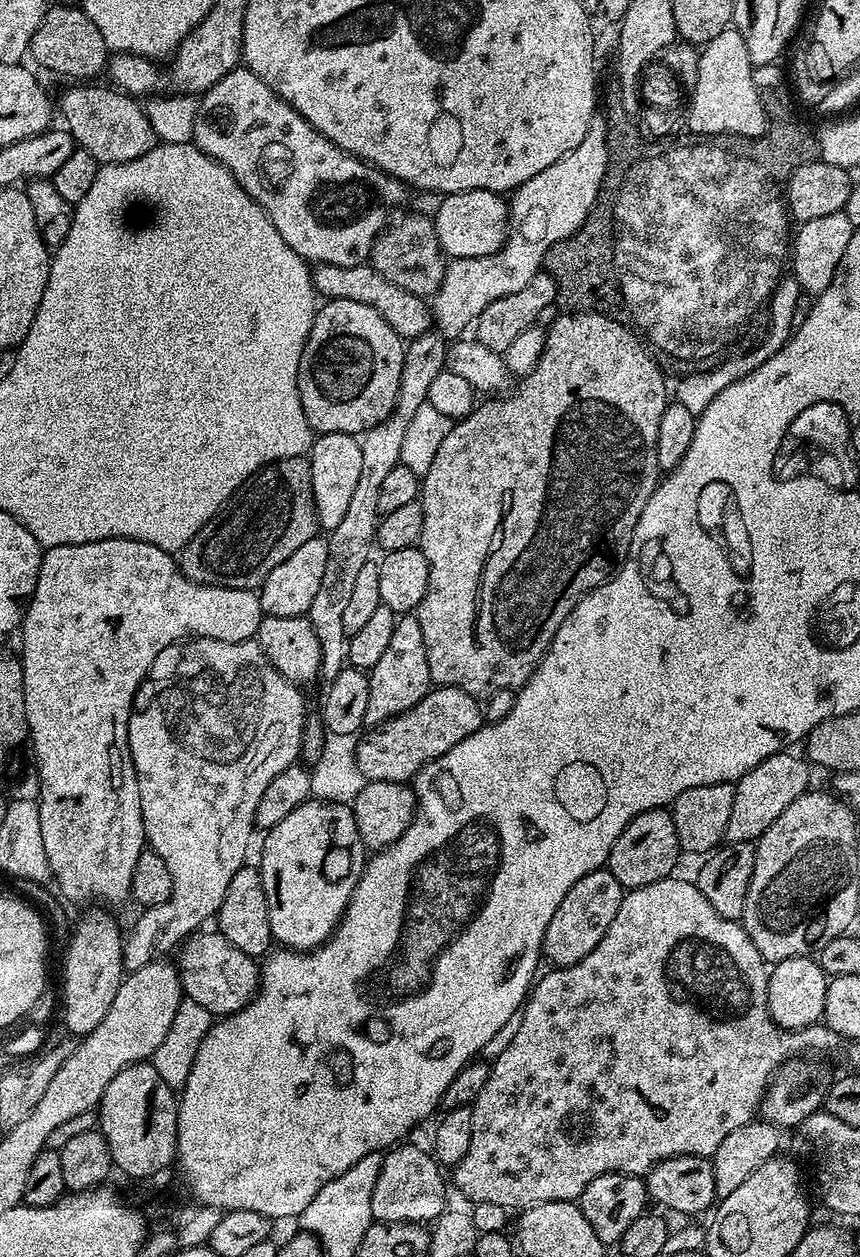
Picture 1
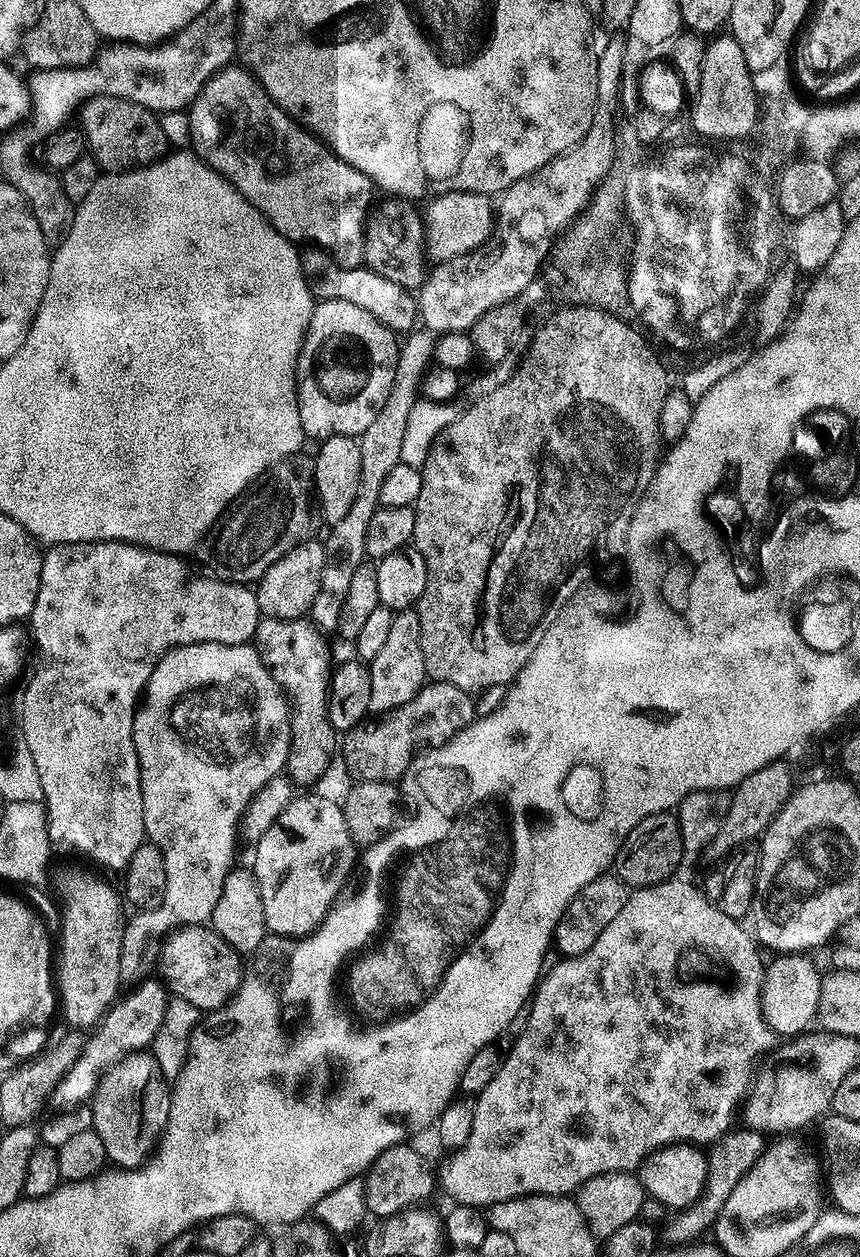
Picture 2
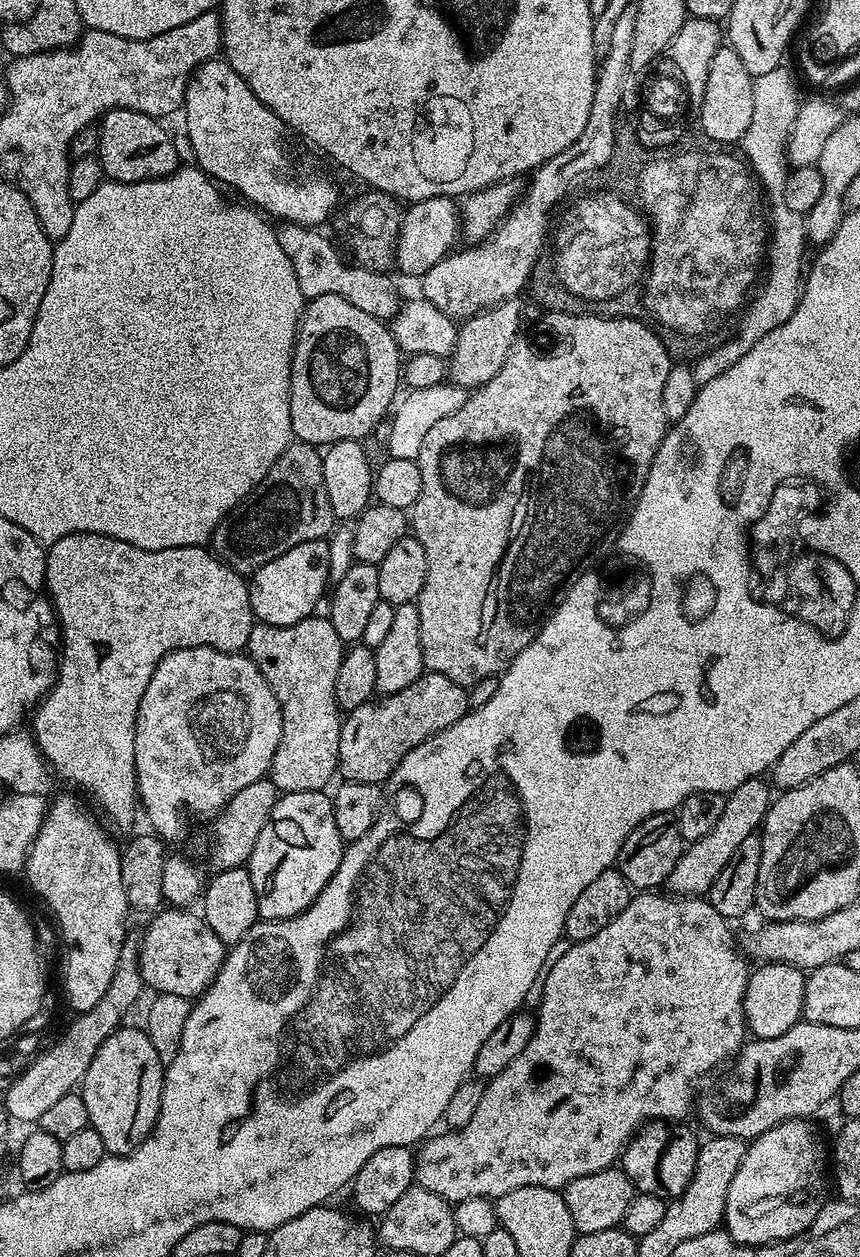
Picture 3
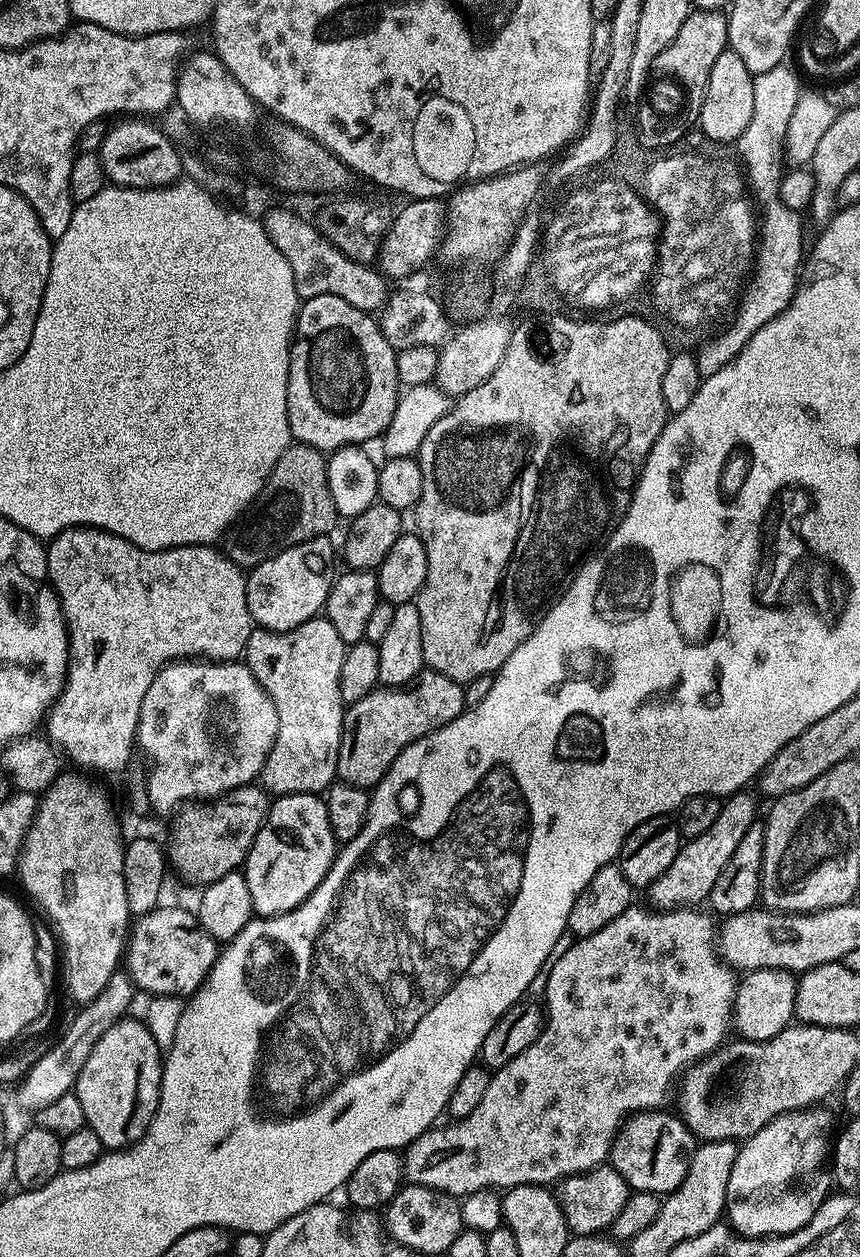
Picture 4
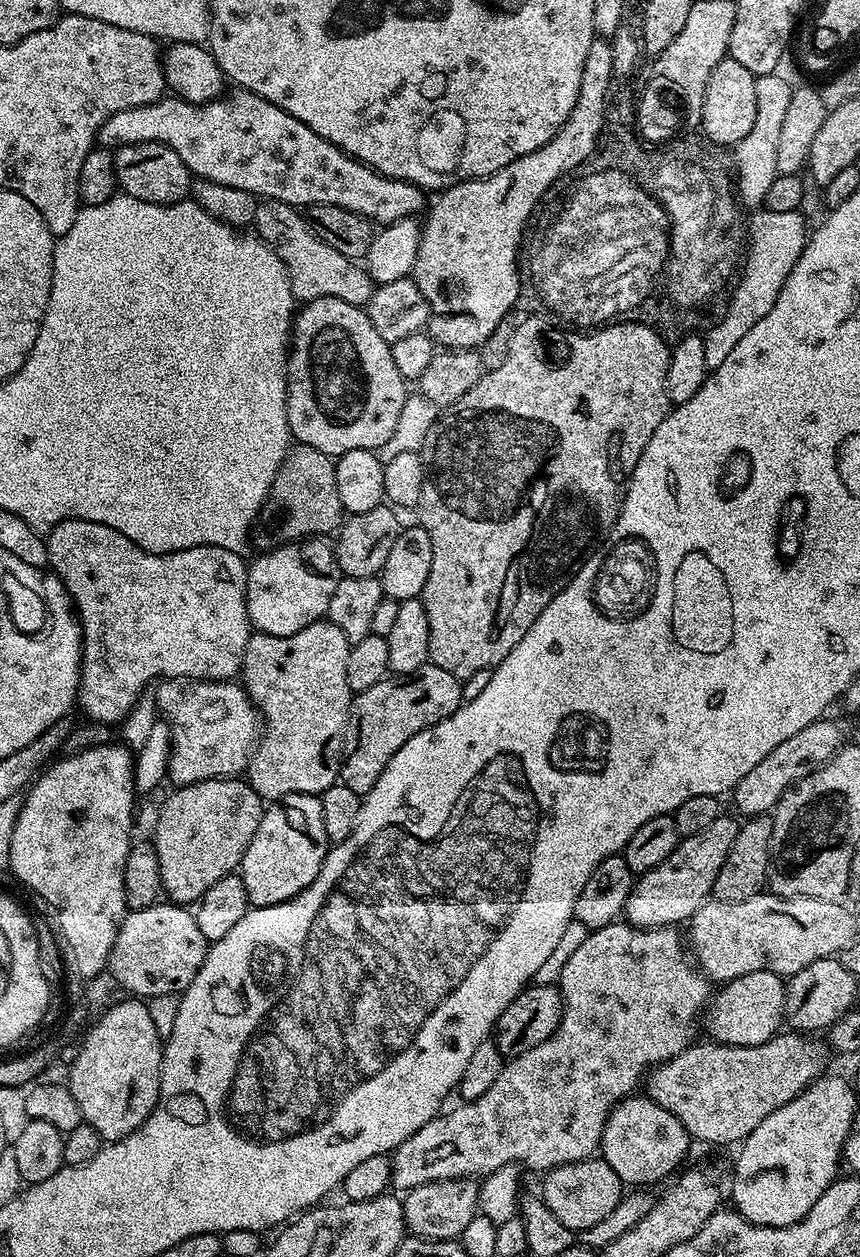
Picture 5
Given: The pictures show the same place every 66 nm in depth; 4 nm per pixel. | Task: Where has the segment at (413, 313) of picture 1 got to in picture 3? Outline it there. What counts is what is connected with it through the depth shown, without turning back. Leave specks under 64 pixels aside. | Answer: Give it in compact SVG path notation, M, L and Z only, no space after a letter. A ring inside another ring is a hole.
M284 222L279 225L276 233L282 250L286 250L286 258L290 258L294 266L298 290L302 290L305 301L322 294L338 294L338 298L346 298L350 306L358 306L358 310L366 310L366 314L379 320L391 321L402 303L402 296L396 293L396 284L391 280L391 275L371 272L368 268L353 266L347 259L344 261L340 257L341 249L336 249L320 232L323 231L308 228L304 224Z

